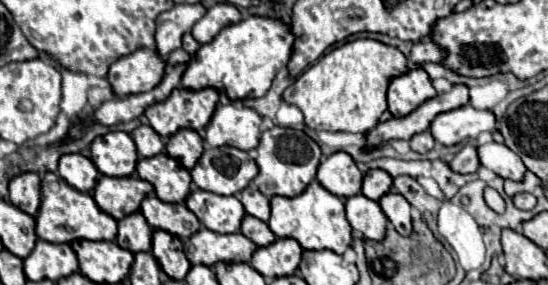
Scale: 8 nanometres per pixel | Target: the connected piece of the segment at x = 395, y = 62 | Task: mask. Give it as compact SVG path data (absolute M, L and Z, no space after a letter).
M354 40L334 48L294 80L284 100L302 110L306 126L326 132L370 132L388 110L386 90L392 78L410 72L408 58L378 40Z

